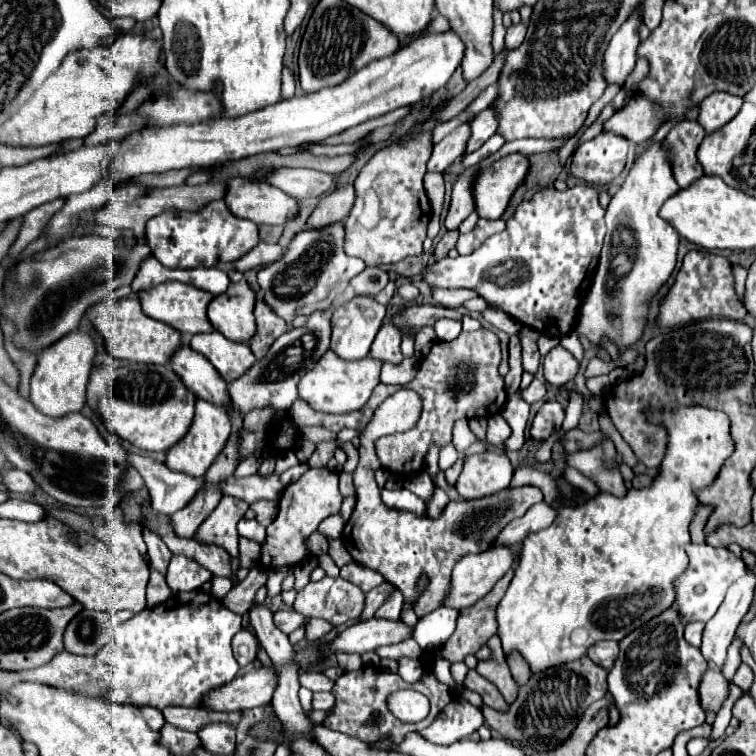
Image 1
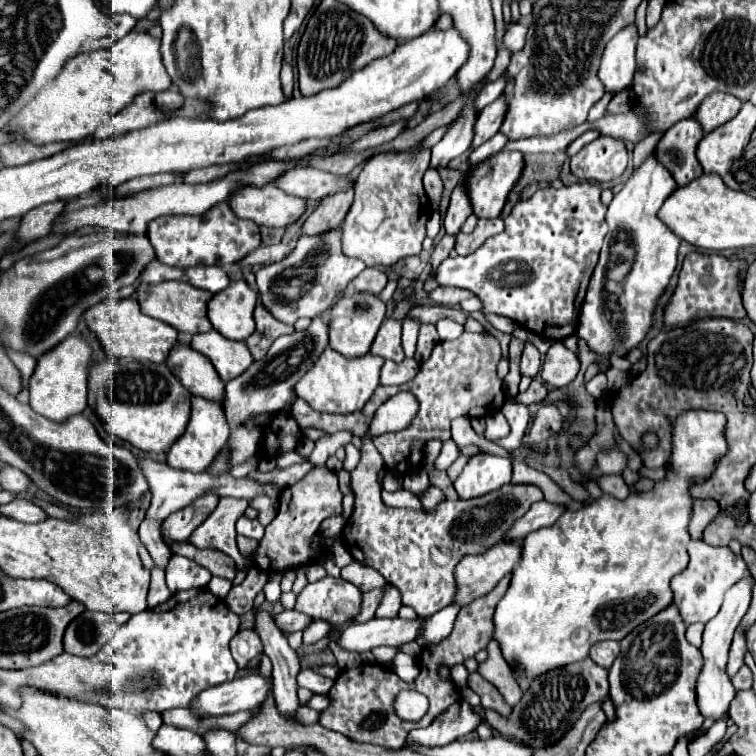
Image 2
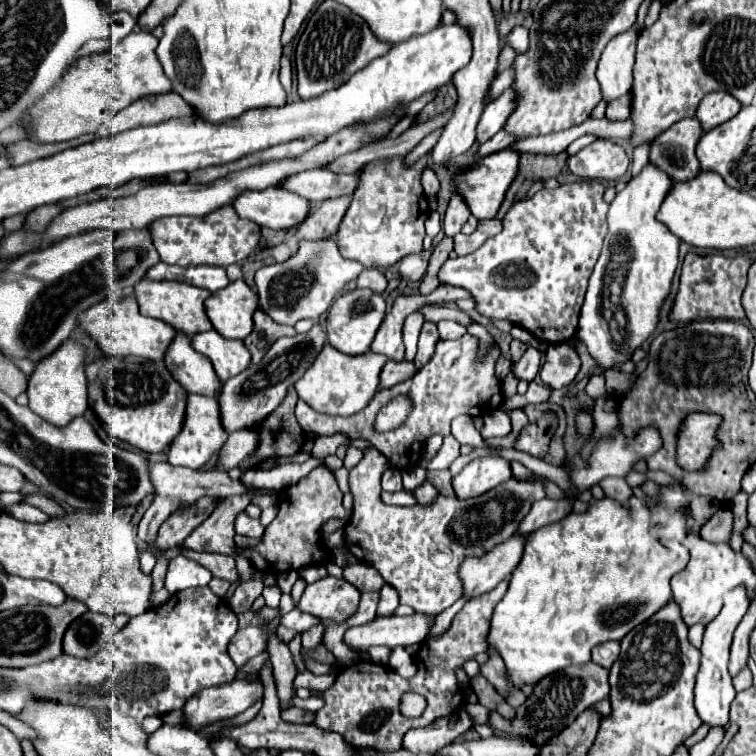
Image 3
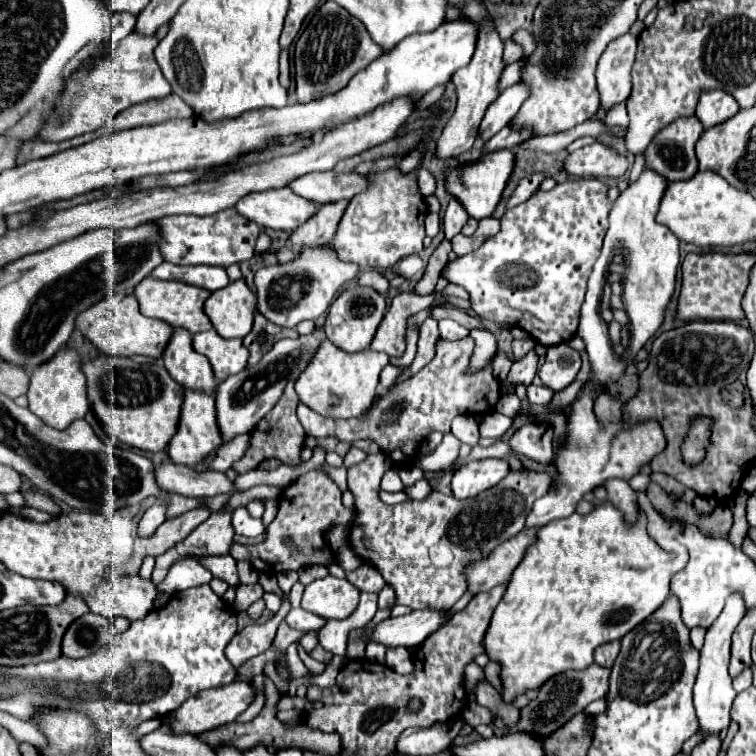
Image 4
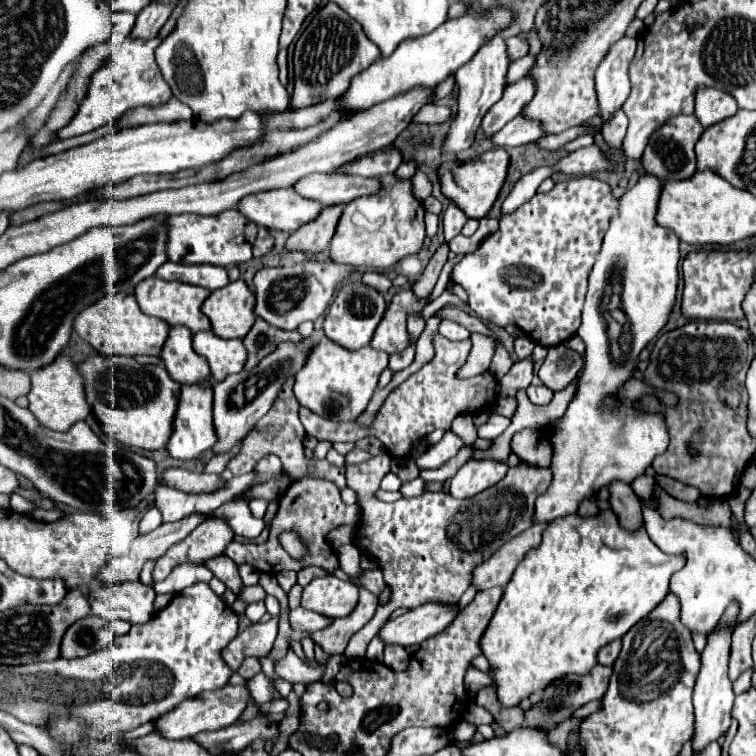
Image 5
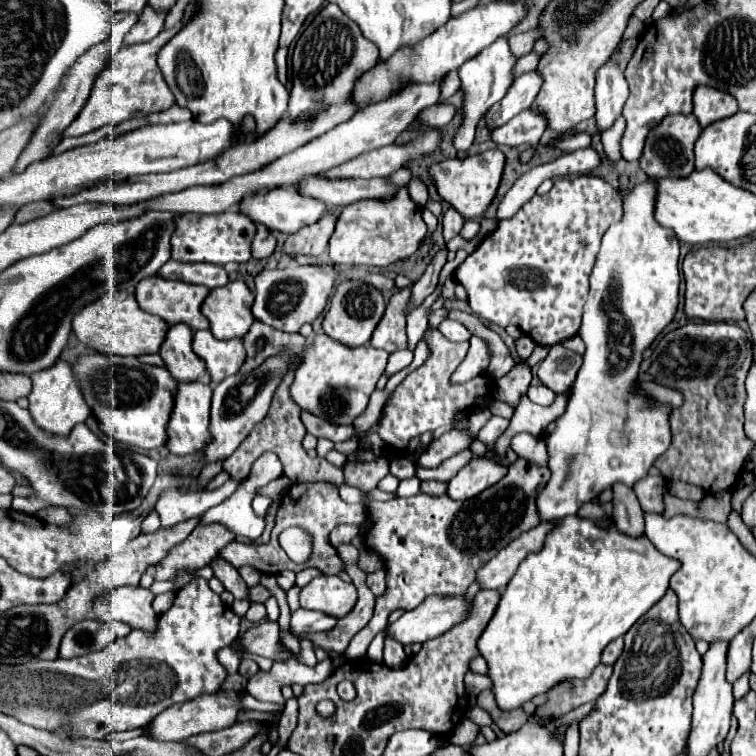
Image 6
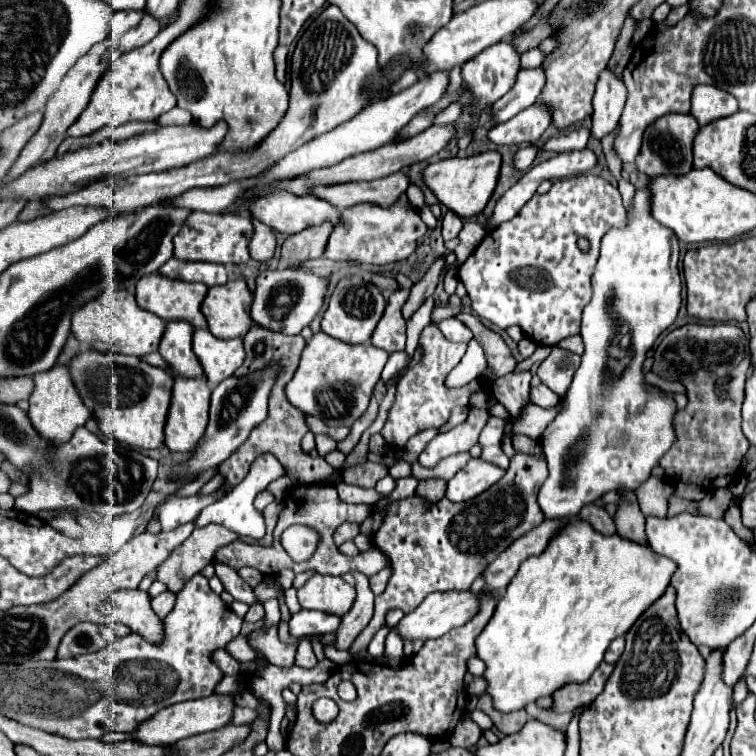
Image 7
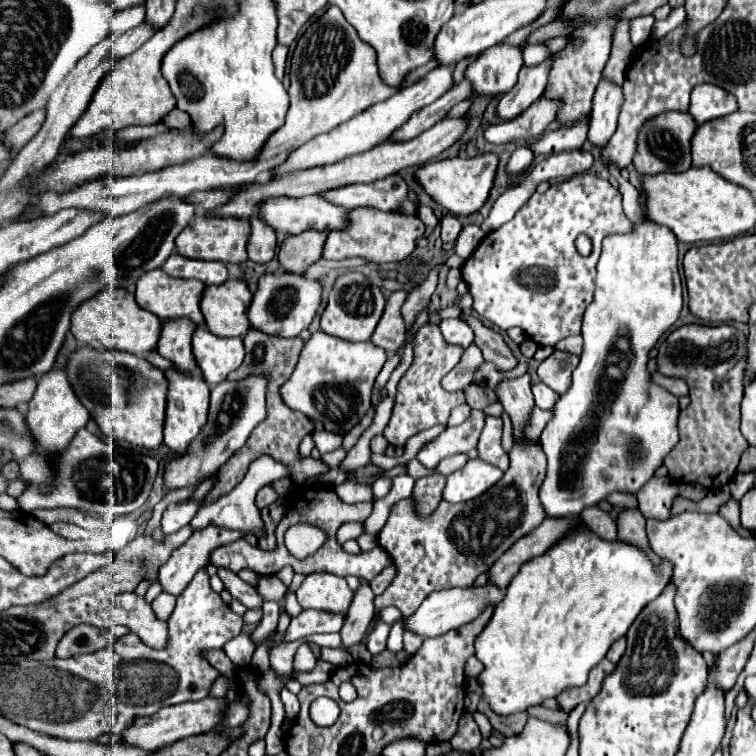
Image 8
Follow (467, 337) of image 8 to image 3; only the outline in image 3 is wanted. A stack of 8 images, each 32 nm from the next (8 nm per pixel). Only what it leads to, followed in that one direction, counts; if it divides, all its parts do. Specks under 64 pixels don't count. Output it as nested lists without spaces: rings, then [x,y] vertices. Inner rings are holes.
[[[440,320],[438,322],[438,332],[440,332],[442,340],[458,340],[466,334],[466,328],[452,322],[452,320]]]

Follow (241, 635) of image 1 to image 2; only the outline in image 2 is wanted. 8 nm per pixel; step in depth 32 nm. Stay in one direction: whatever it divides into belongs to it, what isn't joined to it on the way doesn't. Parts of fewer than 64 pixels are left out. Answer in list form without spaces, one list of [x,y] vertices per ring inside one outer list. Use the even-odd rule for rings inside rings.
[[[248,628],[248,630],[240,630],[232,640],[230,640],[230,652],[232,658],[236,660],[238,668],[244,668],[252,658],[256,658],[258,654],[262,654],[262,640],[256,632],[256,628]]]

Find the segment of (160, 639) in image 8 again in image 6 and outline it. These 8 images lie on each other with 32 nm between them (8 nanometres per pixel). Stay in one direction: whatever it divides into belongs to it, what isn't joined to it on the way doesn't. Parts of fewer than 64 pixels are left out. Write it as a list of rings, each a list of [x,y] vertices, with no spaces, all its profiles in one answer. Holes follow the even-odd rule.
[[[118,588],[100,598],[94,604],[94,610],[106,622],[124,622],[130,628],[154,634],[158,616],[152,608],[152,600],[154,596],[146,588]]]

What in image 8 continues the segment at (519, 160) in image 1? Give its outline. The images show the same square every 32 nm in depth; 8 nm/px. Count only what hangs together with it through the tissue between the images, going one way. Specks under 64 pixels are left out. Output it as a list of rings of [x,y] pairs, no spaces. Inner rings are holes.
[[[482,154],[476,158],[456,156],[456,158],[428,162],[428,164],[420,166],[414,172],[414,178],[436,204],[440,204],[442,208],[446,208],[452,214],[464,214],[466,216],[466,214],[480,210],[482,204],[486,202],[488,192],[490,192],[492,182],[494,182],[496,166],[498,166],[496,154]]]

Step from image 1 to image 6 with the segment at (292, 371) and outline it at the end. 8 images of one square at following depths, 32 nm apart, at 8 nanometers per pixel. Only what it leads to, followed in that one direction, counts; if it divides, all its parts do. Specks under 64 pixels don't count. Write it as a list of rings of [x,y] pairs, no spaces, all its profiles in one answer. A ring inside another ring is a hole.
[[[272,356],[272,360],[266,360],[256,372],[250,374],[234,374],[222,380],[212,394],[212,410],[210,410],[210,436],[212,440],[202,448],[202,464],[218,462],[228,458],[250,434],[250,430],[264,420],[270,408],[272,392],[278,388],[284,372],[288,372],[288,360],[292,356]]]

